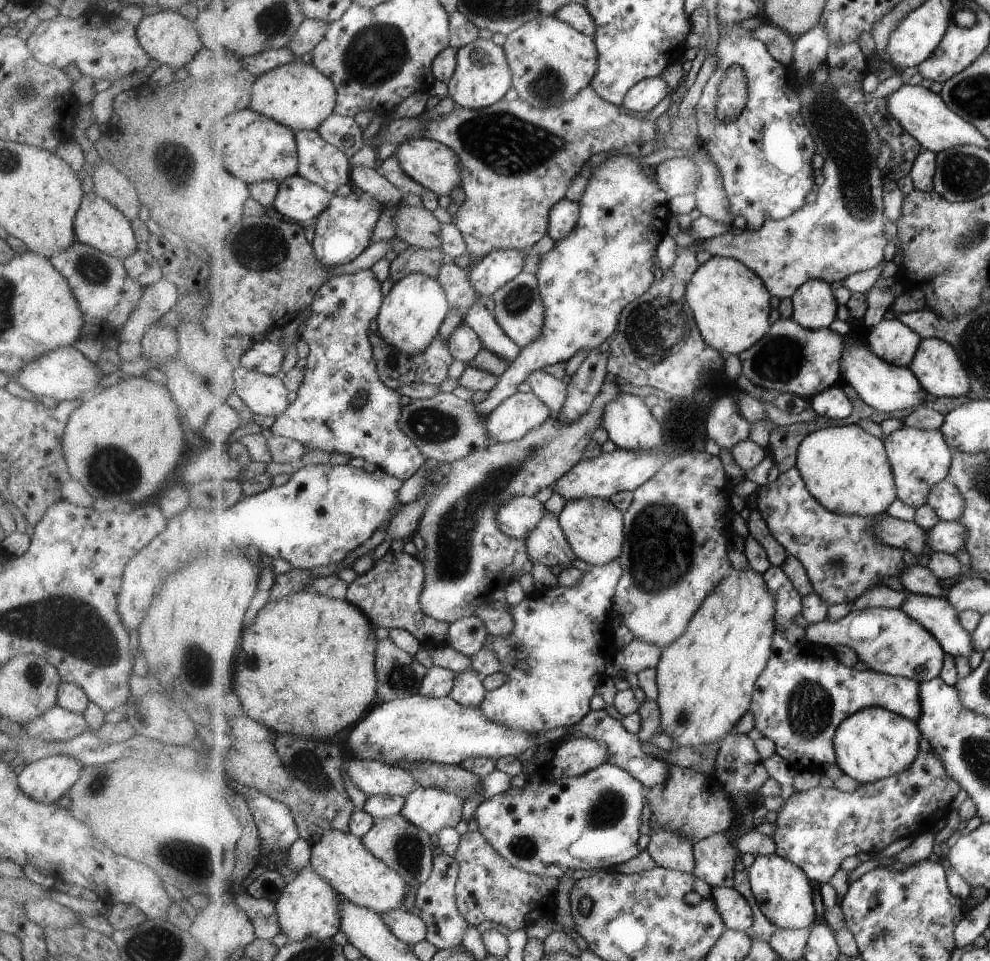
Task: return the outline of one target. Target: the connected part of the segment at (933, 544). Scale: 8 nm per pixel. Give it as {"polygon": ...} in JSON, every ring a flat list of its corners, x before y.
{"polygon":[[939,521,935,528,927,531,927,544,930,552,957,554,965,551,967,542,966,524,959,521]]}

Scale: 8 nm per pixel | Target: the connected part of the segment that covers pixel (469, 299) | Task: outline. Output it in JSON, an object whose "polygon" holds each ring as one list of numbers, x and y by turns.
{"polygon":[[447,258,440,268,437,279,446,290,451,306,462,309,463,318,465,318,465,313,476,301,476,291,472,285,468,268,459,267,450,258]]}

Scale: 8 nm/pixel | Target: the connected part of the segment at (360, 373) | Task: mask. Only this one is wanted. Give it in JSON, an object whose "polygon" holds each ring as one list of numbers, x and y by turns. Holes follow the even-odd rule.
{"polygon":[[372,269,334,276,318,290,310,308,311,316,306,320,303,334,300,336,308,345,309,353,306,360,299,360,299,364,283,378,287,388,297,393,297,397,285,412,269,422,269,427,273,436,298,440,308,450,319,449,359,457,383,469,387,474,407,480,427,459,417,443,400,427,400,416,403,413,401,395,384,383,377,368,371,340,372,332,369,328,371,322,377,320,383,305,383,288],[359,392,364,392,365,398,356,403,355,396]]}

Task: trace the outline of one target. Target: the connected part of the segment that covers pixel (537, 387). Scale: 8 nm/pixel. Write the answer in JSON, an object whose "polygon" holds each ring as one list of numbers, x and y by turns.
{"polygon":[[544,368,534,370,526,381,533,392,552,410,553,416,559,415,568,397,568,385,556,376,545,372]]}

